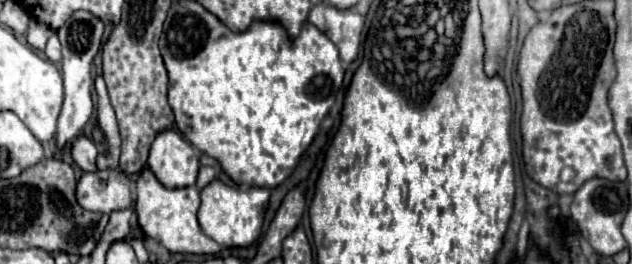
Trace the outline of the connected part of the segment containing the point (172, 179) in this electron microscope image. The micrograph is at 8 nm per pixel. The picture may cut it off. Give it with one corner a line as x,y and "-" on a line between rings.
164,130
152,142
148,168
166,188
186,188
196,184
200,162
178,130

